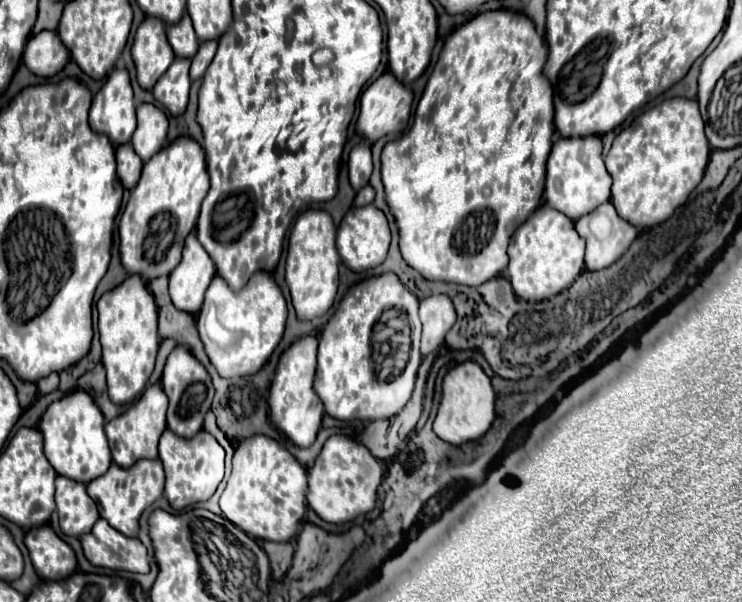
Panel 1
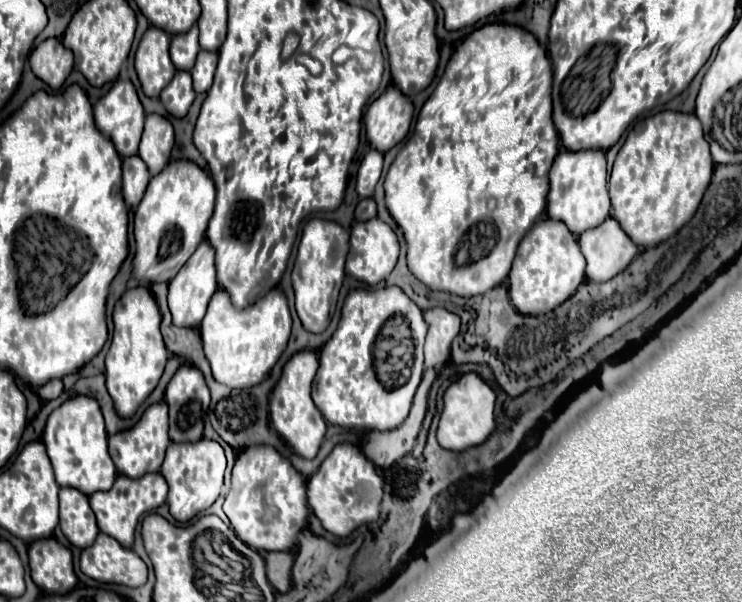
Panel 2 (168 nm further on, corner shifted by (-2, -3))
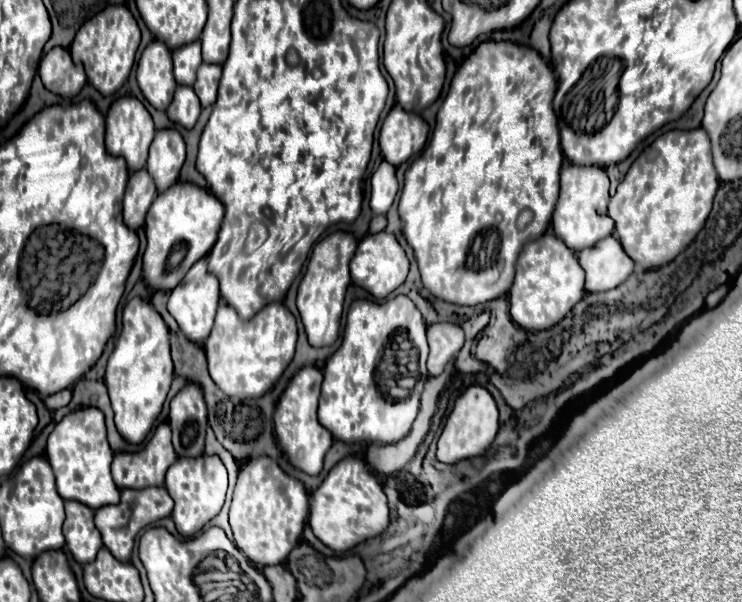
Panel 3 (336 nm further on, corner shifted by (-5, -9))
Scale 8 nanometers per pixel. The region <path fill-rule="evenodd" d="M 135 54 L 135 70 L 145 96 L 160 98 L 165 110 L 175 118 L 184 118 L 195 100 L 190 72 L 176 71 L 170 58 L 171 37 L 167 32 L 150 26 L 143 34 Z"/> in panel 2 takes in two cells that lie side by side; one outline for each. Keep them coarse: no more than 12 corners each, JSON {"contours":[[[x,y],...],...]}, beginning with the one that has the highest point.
{"contours":[[[152,25],[134,67],[145,96],[158,99],[176,71],[171,37]],[[175,71],[160,92],[165,110],[184,118],[195,100],[190,72]]]}

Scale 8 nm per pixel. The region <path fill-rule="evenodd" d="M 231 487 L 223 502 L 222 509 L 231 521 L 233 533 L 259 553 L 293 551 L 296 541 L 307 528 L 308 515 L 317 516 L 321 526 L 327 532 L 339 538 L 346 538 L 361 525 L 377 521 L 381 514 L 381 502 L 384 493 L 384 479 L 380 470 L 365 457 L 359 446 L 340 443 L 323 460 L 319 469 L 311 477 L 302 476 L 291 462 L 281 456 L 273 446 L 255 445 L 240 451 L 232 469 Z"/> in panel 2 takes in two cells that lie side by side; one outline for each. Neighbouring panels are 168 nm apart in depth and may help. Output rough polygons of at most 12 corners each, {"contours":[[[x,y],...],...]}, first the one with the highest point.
{"contours":[[[340,443],[307,478],[308,507],[346,538],[381,514],[384,479]],[[273,446],[240,451],[222,509],[259,553],[293,551],[307,477]]]}

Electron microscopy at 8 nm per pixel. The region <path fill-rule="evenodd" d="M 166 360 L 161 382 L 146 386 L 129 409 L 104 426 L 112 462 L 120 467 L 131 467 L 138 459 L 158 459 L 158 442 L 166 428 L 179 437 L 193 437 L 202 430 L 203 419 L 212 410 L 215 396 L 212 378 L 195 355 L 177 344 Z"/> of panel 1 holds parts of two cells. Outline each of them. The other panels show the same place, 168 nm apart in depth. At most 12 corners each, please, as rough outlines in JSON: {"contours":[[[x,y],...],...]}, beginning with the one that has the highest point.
{"contours":[[[187,347],[167,357],[160,385],[167,428],[190,438],[203,428],[215,389]],[[148,385],[104,430],[112,462],[158,459],[168,397]]]}

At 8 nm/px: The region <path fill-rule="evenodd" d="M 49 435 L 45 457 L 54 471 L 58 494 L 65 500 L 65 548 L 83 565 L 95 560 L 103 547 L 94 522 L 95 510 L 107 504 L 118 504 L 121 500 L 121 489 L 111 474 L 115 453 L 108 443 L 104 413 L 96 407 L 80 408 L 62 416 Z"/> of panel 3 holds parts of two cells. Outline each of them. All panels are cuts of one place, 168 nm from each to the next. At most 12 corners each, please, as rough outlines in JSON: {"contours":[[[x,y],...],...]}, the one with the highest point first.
{"contours":[[[62,416],[45,457],[63,500],[118,504],[105,416]],[[65,500],[65,548],[79,564],[103,547],[87,504]]]}

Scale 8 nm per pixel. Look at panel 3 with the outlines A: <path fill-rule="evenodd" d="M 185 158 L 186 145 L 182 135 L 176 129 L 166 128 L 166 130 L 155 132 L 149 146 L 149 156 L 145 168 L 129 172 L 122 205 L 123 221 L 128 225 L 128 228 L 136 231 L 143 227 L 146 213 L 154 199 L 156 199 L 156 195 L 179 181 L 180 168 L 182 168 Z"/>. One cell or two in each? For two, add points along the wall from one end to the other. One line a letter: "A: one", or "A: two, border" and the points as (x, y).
A: two, border (146, 168), (153, 180), (159, 192)

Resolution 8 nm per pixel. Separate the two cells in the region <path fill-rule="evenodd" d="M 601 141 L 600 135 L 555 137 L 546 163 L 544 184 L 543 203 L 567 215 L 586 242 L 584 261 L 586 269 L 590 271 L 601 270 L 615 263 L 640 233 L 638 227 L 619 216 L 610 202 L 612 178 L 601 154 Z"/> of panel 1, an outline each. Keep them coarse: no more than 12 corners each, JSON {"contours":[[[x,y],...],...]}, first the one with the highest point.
{"contours":[[[600,135],[553,139],[543,203],[573,222],[610,201]],[[610,201],[574,225],[586,242],[586,269],[615,263],[638,227]]]}

